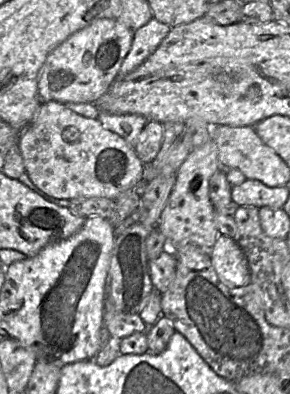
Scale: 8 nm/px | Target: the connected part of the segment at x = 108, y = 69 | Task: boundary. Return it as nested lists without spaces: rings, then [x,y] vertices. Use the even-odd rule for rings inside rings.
[[[97,19],[76,31],[45,59],[37,81],[40,99],[61,104],[94,104],[118,77],[132,40],[133,30],[113,19]]]

